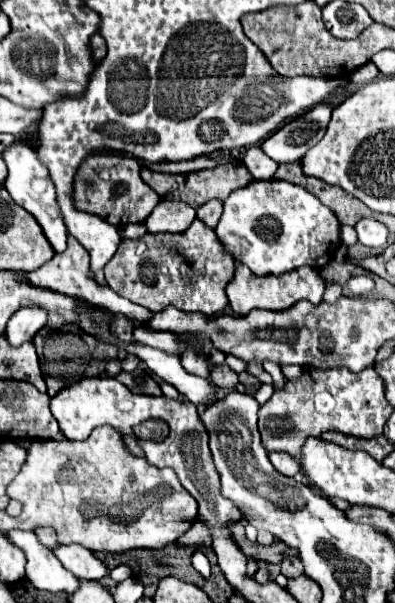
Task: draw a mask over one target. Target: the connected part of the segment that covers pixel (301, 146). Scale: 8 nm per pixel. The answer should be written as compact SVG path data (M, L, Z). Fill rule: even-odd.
M322 103L322 107L314 107L314 111L308 111L286 123L280 131L268 137L260 149L276 163L300 161L308 149L312 149L324 137L326 125L330 121L330 111L332 107L326 103Z

